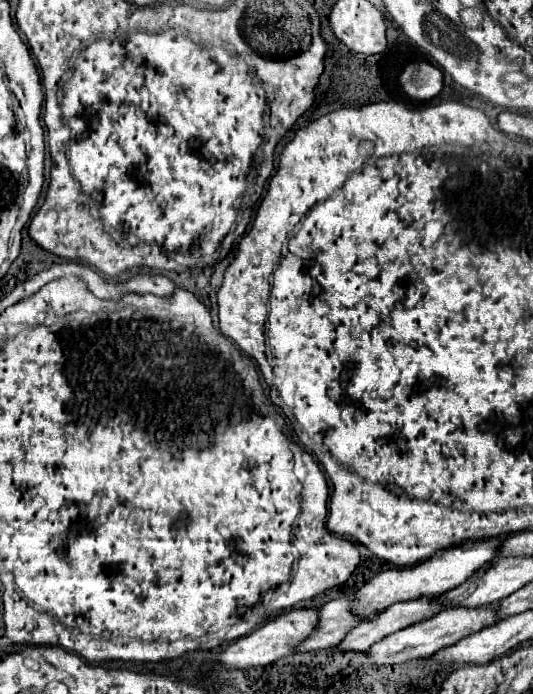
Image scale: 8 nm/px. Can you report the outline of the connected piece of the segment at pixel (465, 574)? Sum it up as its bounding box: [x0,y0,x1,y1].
[351,538,503,618]

